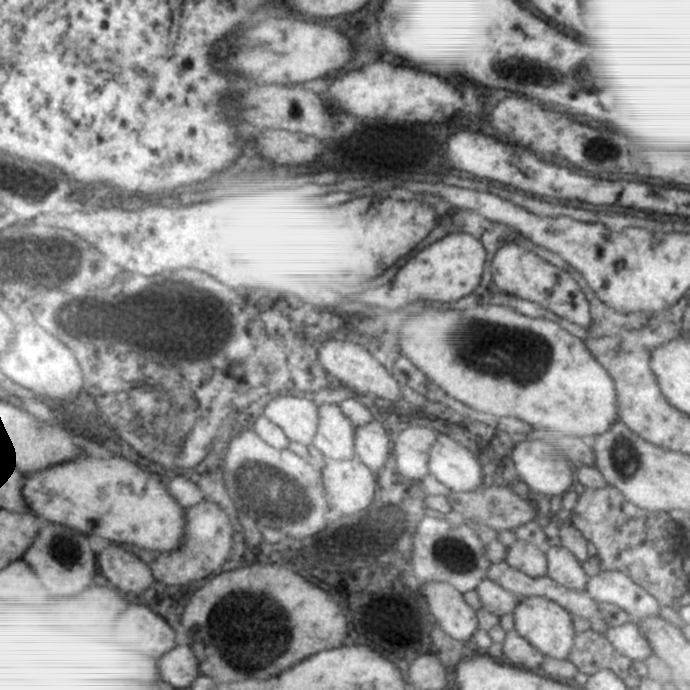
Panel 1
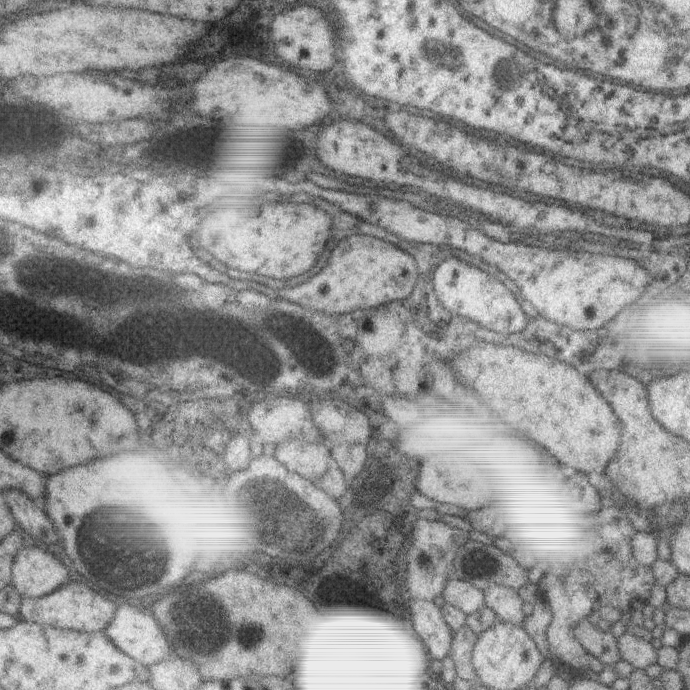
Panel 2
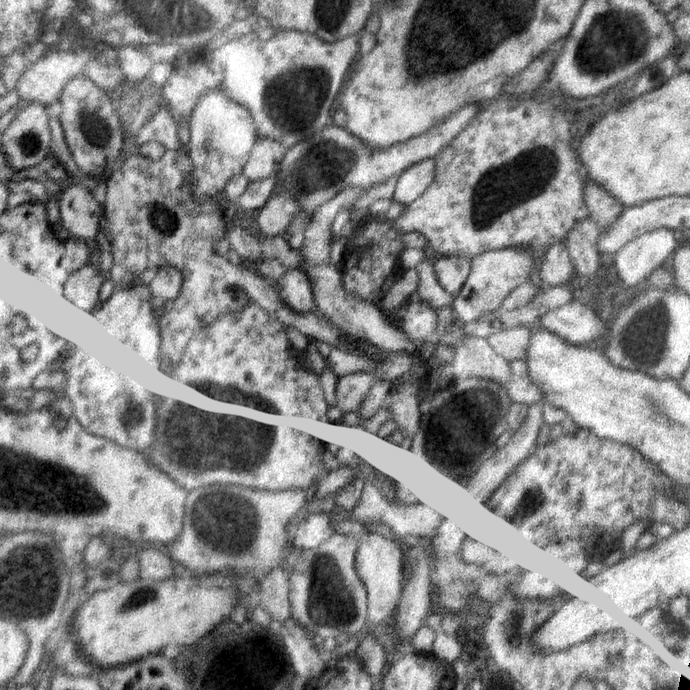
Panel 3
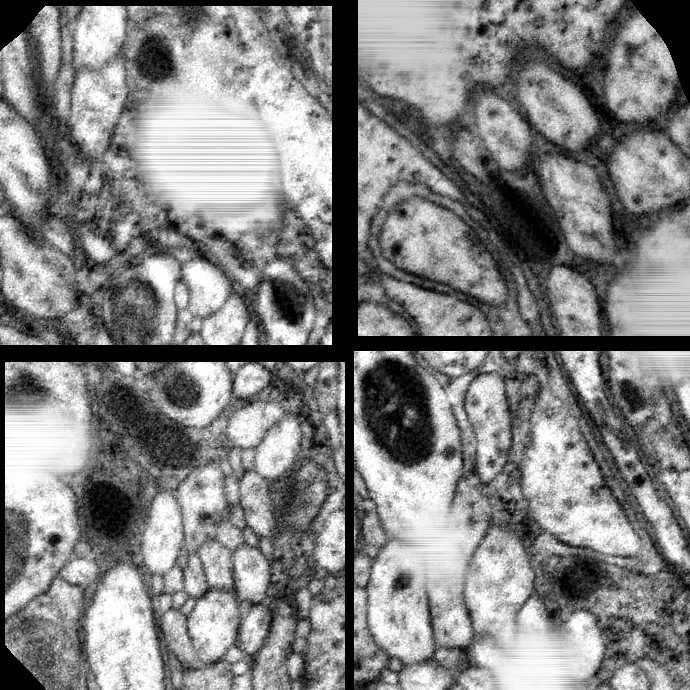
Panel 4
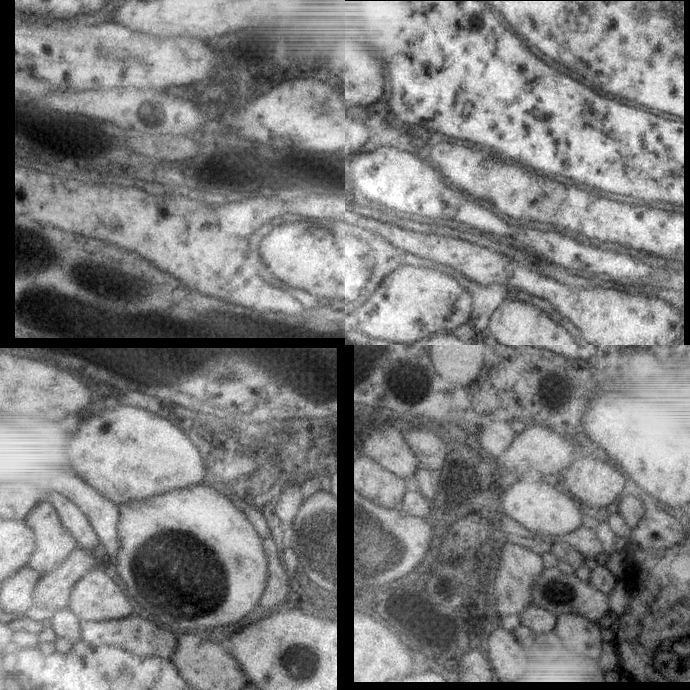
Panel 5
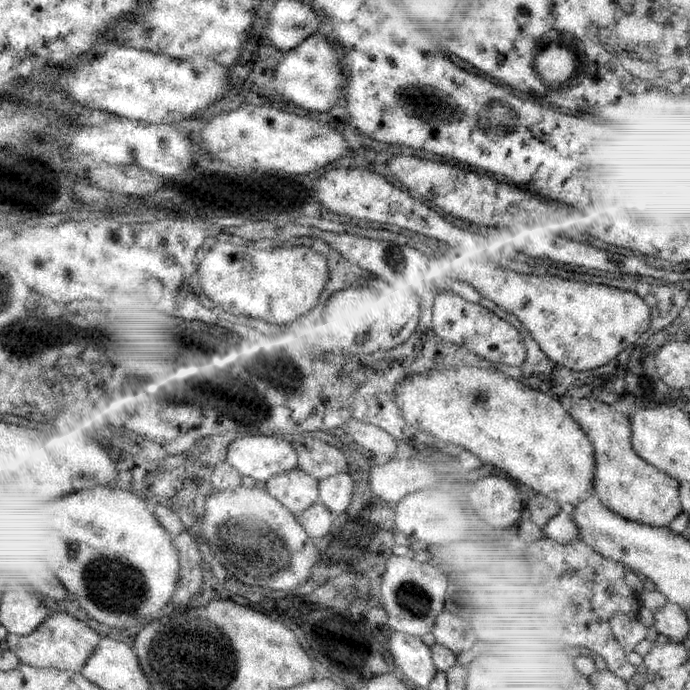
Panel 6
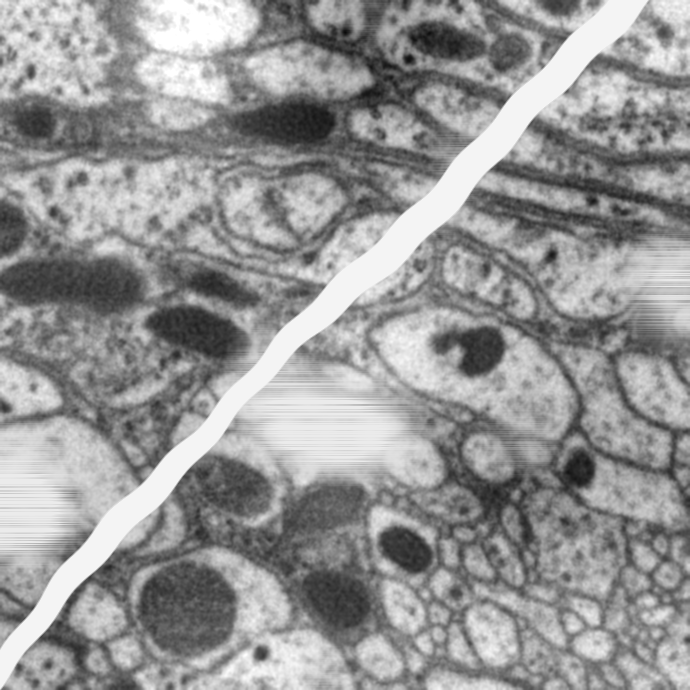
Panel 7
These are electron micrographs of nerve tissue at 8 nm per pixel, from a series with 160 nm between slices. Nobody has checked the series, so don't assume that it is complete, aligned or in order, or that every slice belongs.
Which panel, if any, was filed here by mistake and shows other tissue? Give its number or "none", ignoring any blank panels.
3

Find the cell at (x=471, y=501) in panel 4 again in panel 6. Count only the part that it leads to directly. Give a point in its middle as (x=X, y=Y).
(x=636, y=490)

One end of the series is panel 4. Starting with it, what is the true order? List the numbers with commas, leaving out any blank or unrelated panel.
4, 1, 7, 6, 2, 5

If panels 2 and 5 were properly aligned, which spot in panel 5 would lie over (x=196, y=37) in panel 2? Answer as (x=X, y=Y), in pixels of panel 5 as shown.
(x=280, y=56)

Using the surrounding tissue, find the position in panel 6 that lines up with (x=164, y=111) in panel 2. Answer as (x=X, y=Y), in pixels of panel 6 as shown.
(x=147, y=156)

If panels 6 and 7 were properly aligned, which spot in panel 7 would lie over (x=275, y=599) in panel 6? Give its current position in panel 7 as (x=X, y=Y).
(x=275, y=547)

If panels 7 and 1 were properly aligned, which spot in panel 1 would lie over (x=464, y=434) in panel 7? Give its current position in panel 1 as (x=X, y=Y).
(x=525, y=444)

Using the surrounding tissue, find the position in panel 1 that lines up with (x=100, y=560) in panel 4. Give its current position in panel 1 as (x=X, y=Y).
(x=415, y=666)

